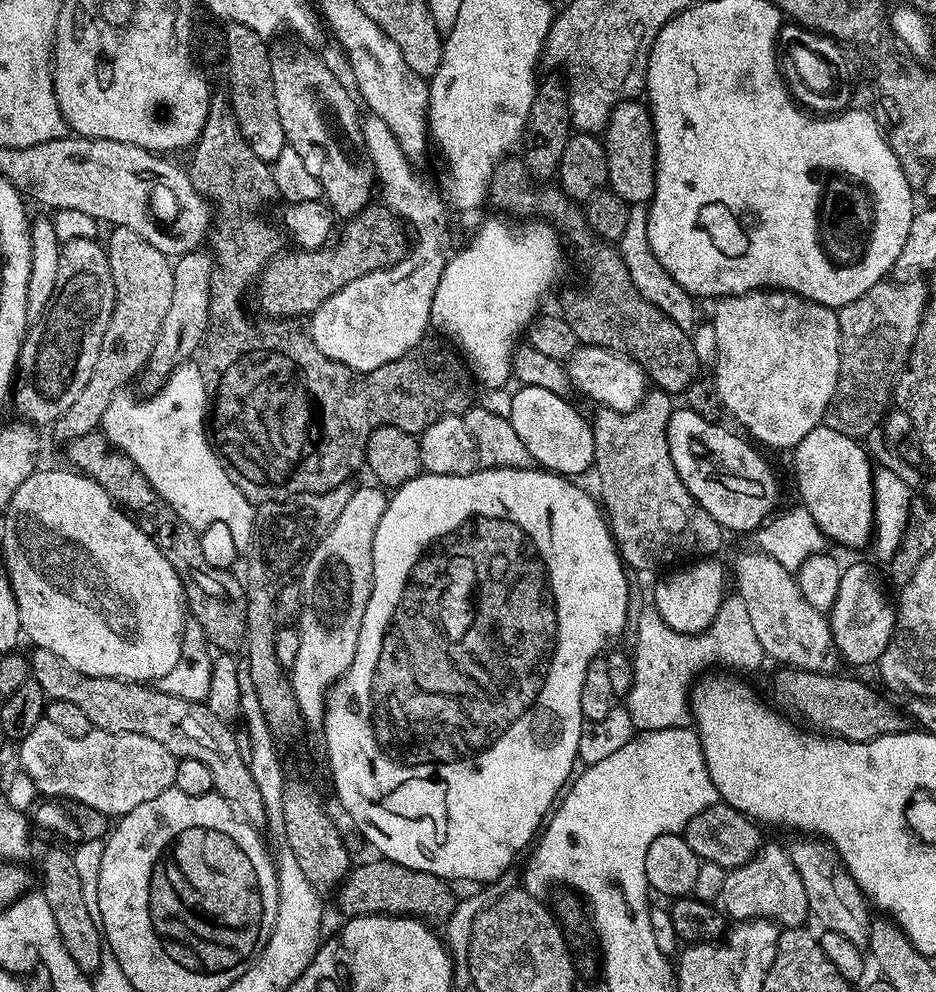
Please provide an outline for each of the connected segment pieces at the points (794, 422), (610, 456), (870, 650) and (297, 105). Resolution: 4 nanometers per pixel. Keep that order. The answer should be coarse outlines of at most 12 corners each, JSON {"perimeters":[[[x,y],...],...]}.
{"perimeters":[[[783,290],[719,301],[716,389],[795,449],[840,377],[840,317]],[[669,393],[590,420],[620,559],[715,557],[725,529],[670,458]],[[868,564],[842,571],[830,613],[836,651],[872,664],[892,637],[894,604]],[[272,56],[287,147],[337,217],[374,169],[353,93],[316,56]]]}

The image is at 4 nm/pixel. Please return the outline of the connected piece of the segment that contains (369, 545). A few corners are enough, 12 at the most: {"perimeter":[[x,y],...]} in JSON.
{"perimeter":[[357,487],[298,577],[290,679],[309,729],[346,674],[390,499]]}

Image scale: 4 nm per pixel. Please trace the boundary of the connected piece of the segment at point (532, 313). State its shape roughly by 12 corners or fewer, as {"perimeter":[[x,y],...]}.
{"perimeter":[[486,221],[445,263],[431,327],[503,388],[564,272],[551,224]]}

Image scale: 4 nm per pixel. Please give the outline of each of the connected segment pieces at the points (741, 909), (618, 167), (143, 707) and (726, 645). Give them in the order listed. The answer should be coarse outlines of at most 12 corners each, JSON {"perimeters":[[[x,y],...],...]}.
{"perimeters":[[[769,842],[725,875],[719,903],[736,922],[784,928],[810,916],[783,847]],[[618,101],[604,127],[607,187],[630,206],[656,189],[647,103]],[[33,647],[31,679],[93,729],[142,734],[198,758],[253,826],[261,791],[237,733],[207,703],[87,676]],[[725,595],[701,634],[636,624],[626,710],[637,729],[691,723],[690,695],[712,666],[765,661],[746,602]]]}

